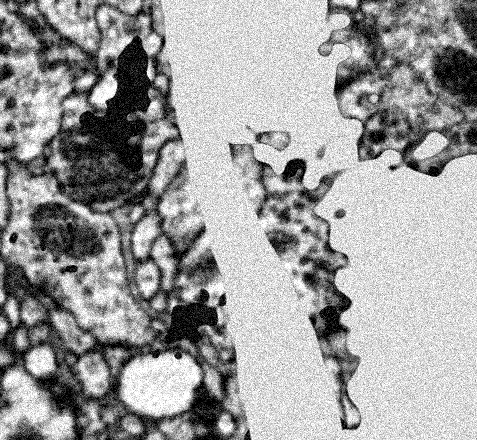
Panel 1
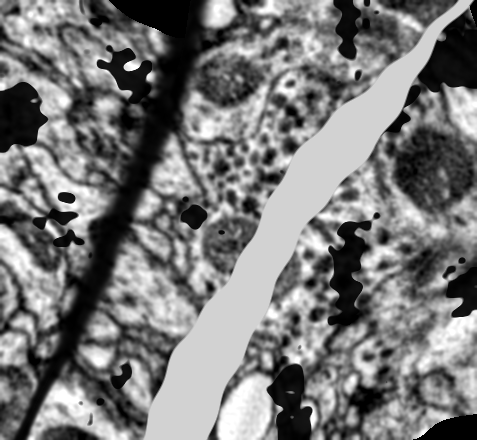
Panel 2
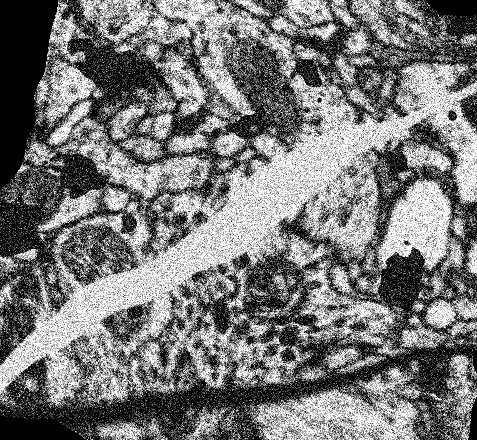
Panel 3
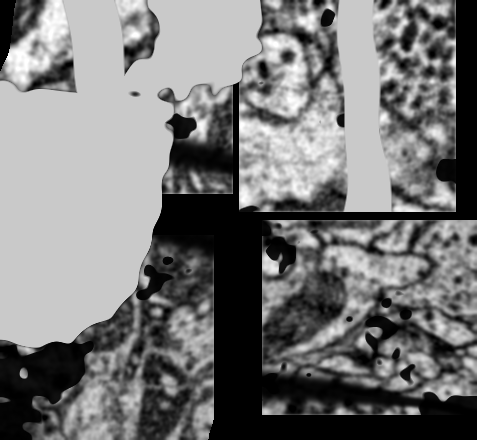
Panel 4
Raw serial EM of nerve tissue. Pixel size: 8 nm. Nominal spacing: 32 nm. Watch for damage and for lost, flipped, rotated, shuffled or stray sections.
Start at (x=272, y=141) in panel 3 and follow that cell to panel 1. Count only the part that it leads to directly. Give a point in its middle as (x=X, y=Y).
(x=147, y=276)

